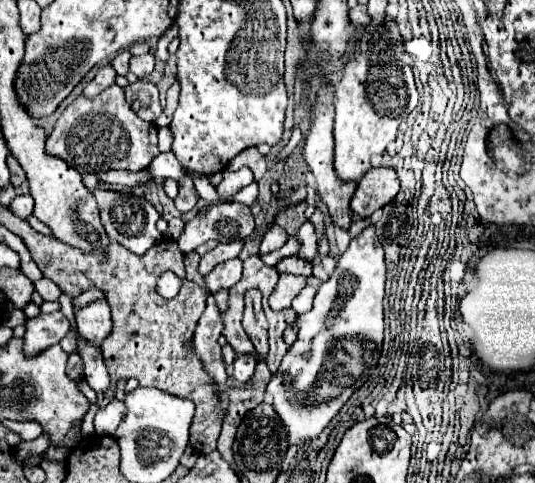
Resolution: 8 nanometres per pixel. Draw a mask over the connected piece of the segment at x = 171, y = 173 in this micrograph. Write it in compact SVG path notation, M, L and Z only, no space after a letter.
M171 151L159 153L159 155L153 159L148 170L153 178L172 178L178 181L185 175L185 171Z

